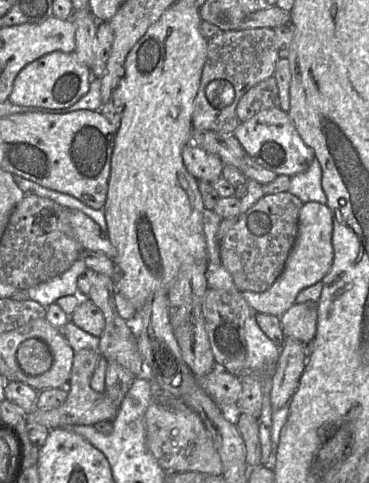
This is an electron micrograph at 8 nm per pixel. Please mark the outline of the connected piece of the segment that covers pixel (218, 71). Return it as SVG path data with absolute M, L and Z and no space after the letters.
M272 28L221 31L208 40L206 61L194 99L192 130L231 133L240 123L236 106L253 86L272 77L279 60Z

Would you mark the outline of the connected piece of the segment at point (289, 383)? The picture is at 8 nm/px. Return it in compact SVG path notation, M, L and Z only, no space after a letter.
M285 338L270 391L270 402L273 411L288 405L289 400L297 389L308 359L304 354L304 344L306 343L302 343L294 338Z

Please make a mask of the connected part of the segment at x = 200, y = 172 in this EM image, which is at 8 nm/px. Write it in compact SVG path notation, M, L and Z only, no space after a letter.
M191 142L183 148L182 158L187 171L197 180L212 183L222 176L224 164L221 159Z

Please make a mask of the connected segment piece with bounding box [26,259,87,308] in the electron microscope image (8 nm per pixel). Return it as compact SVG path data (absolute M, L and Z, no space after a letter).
M82 259L77 260L61 275L27 289L29 298L47 308L64 296L81 297L82 293L78 289L77 280L86 269L84 261Z

